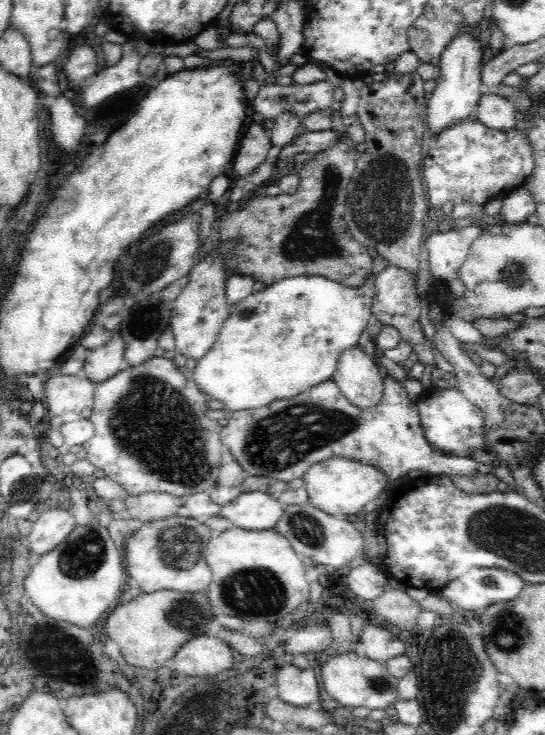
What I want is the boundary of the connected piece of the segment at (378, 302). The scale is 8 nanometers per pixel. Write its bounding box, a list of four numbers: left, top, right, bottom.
[371,265,434,364]

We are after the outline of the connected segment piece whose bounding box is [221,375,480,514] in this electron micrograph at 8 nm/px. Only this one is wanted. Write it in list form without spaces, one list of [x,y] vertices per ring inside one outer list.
[[[390,375],[383,378],[383,397],[376,408],[361,410],[340,393],[337,384],[330,380],[313,386],[308,392],[298,394],[296,398],[286,398],[280,402],[274,402],[264,408],[254,410],[240,410],[230,414],[228,426],[221,432],[221,442],[228,447],[230,454],[242,466],[249,476],[264,476],[274,478],[278,482],[289,483],[295,479],[303,479],[304,474],[314,463],[322,462],[327,458],[352,459],[364,465],[374,465],[387,479],[387,486],[378,494],[378,498],[370,501],[364,508],[364,513],[380,511],[387,504],[389,495],[395,489],[396,480],[412,471],[421,470],[432,476],[461,478],[476,478],[480,465],[472,457],[458,457],[437,452],[431,447],[424,437],[420,427],[420,416],[417,404],[410,401],[406,395],[406,389],[401,383]]]

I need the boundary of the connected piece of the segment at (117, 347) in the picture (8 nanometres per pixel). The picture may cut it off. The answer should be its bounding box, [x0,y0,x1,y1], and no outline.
[83,329,125,384]

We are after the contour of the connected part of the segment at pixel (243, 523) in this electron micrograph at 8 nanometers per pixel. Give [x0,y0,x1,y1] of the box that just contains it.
[221,492,285,531]

